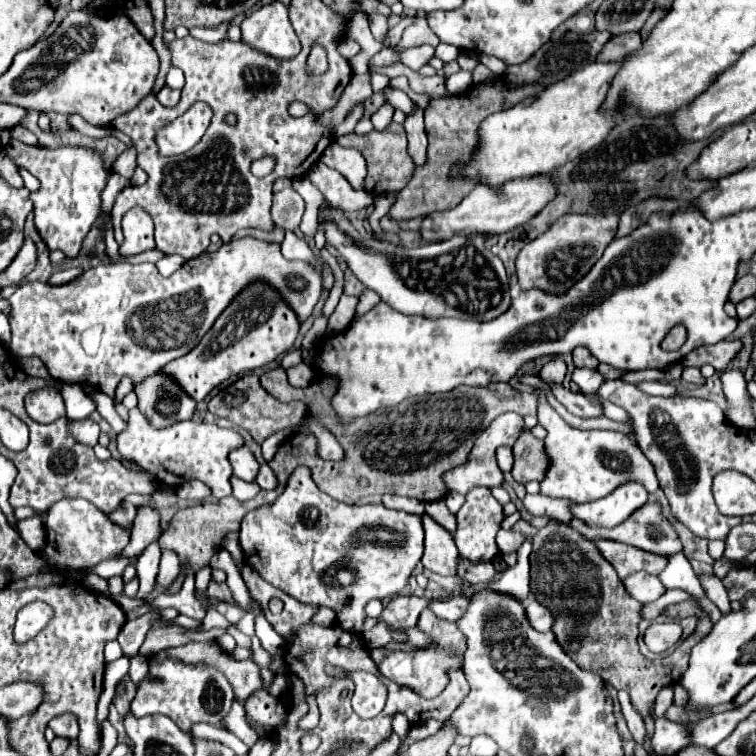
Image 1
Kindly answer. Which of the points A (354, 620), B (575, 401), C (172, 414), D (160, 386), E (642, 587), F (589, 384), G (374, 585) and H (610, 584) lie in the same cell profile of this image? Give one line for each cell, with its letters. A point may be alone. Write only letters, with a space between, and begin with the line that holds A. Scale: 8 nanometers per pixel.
A G
B
C D
E
F
H

